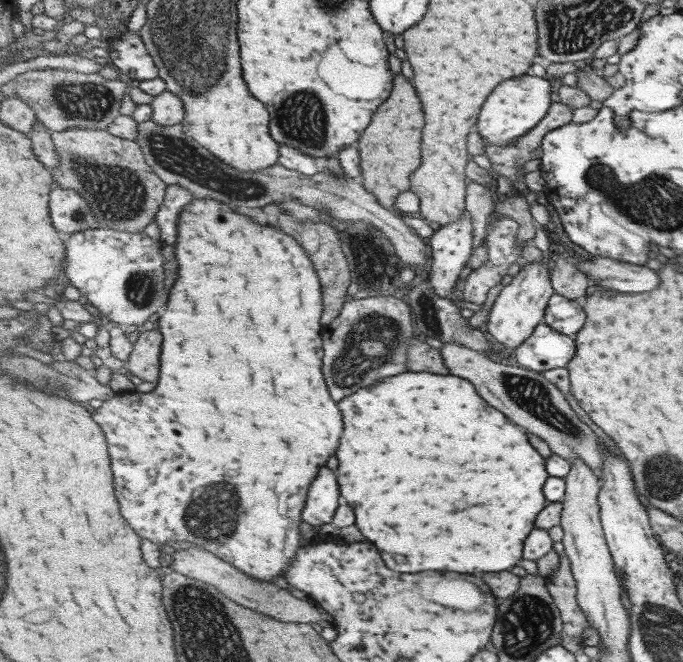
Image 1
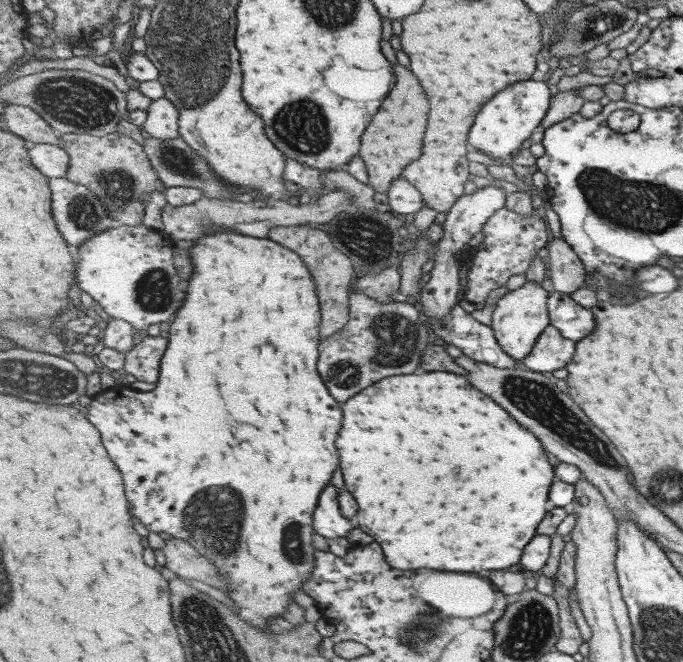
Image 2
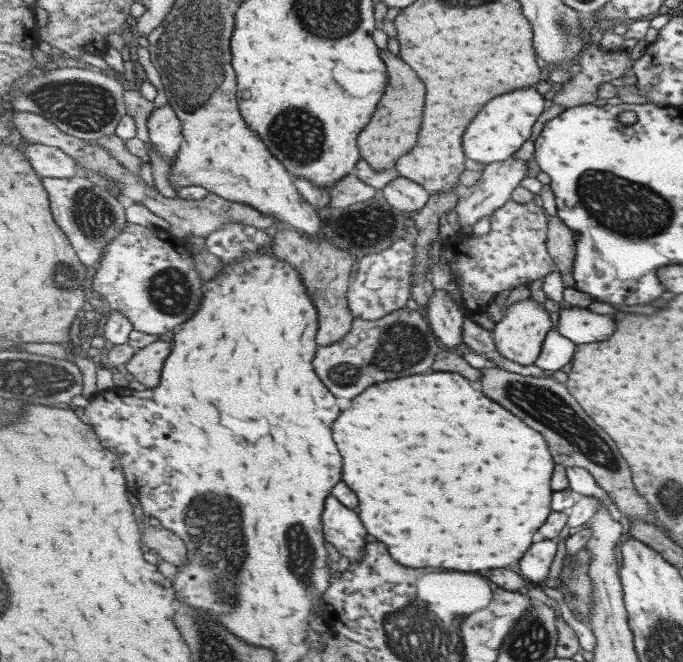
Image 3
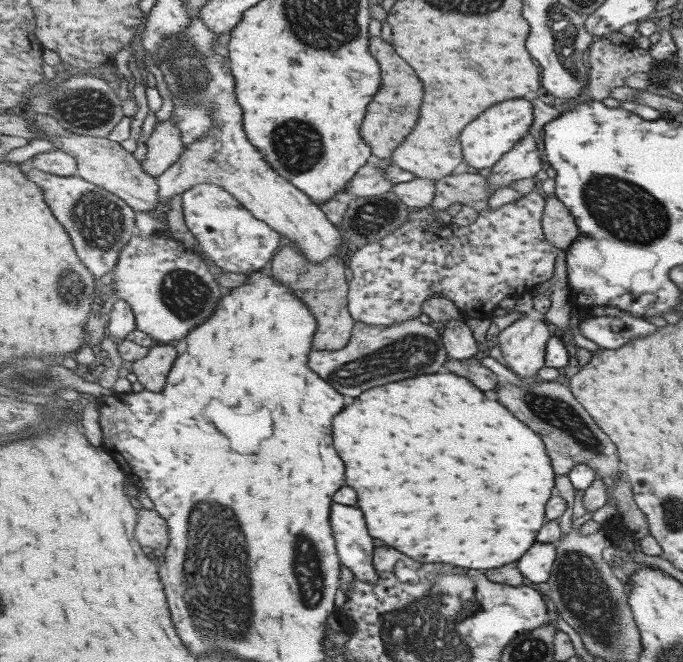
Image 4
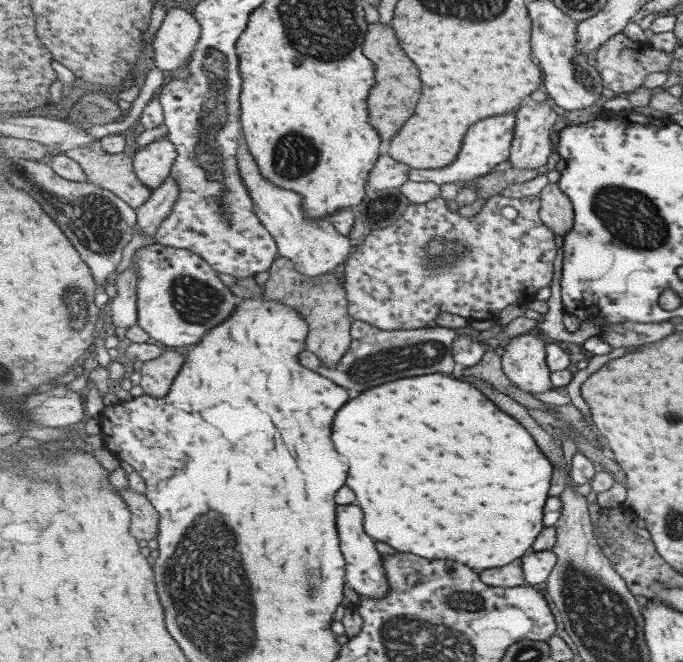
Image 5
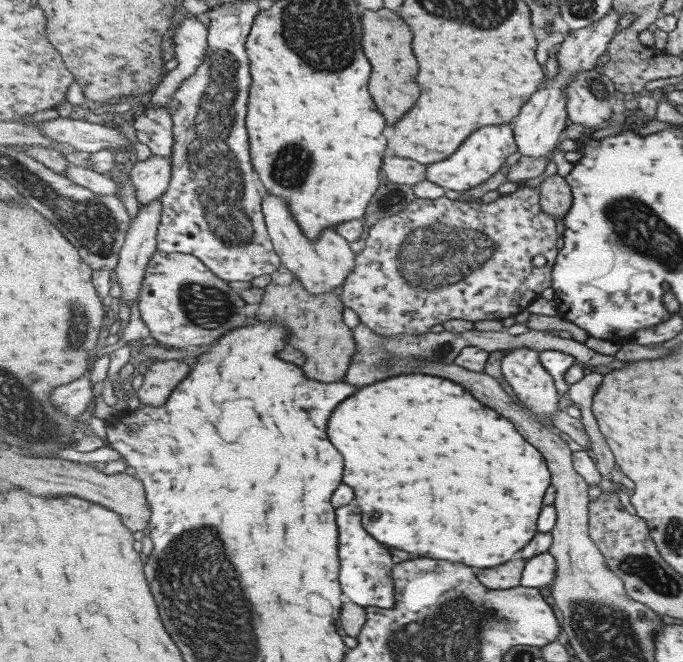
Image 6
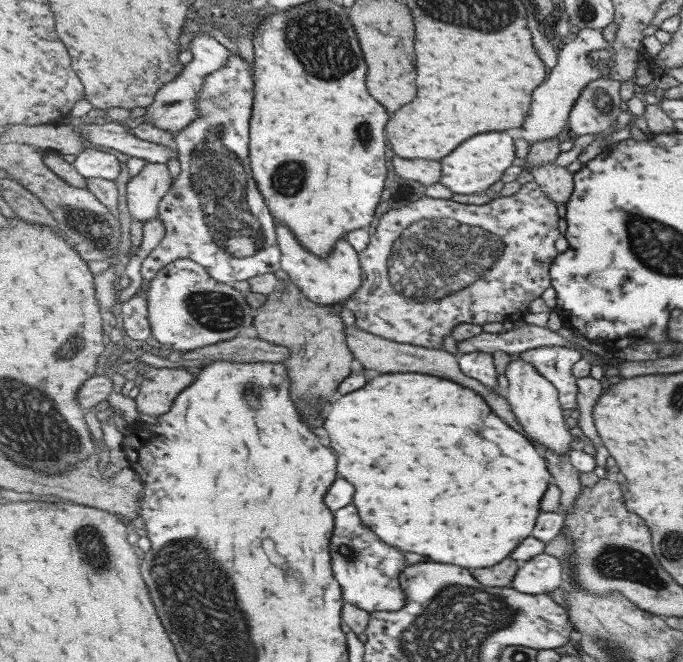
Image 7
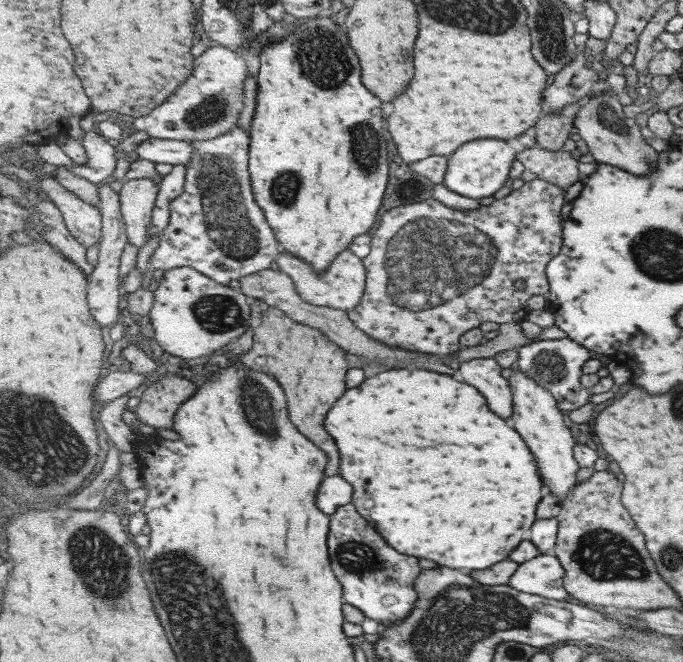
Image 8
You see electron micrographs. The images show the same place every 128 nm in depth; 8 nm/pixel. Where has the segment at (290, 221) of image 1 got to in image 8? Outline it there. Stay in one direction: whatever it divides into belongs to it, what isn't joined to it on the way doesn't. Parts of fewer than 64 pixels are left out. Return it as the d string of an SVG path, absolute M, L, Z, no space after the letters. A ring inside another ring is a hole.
M277 308L263 314L261 325L254 329L254 342L249 353L242 358L244 367L250 370L274 375L284 387L288 398L288 410L293 424L309 438L313 444L321 446L327 452L329 466L325 470L327 476L339 474L341 454L333 436L325 430L323 422L333 404L347 392L345 378L349 370L345 350L333 343L323 332L295 322ZM307 424L307 426L305 426Z

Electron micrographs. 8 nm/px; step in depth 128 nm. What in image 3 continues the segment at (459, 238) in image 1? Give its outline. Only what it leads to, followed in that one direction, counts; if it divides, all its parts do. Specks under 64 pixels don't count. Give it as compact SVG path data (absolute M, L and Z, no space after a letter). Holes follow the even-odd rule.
M511 157L504 161L486 165L475 185L466 187L459 196L455 212L459 216L459 225L473 225L483 216L492 216L497 209L507 204L513 190L529 176L529 164L526 160ZM435 290L433 296L426 308L432 330L441 343L451 348L459 348L464 343L466 318L445 290Z

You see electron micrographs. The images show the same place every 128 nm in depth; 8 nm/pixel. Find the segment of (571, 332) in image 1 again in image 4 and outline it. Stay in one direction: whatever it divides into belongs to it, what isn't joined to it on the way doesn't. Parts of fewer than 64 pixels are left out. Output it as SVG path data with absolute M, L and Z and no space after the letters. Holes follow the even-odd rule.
M623 316L585 317L579 322L579 329L583 336L602 348L617 350L629 344L635 338L645 338L655 334L659 328L643 318Z

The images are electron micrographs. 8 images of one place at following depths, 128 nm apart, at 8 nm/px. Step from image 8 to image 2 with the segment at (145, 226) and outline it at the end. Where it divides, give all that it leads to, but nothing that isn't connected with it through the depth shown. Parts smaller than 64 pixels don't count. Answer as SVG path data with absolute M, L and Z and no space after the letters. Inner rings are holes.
M166 97L152 100L147 111L147 119L143 124L145 130L153 138L159 140L175 140L181 136L180 112L177 106Z

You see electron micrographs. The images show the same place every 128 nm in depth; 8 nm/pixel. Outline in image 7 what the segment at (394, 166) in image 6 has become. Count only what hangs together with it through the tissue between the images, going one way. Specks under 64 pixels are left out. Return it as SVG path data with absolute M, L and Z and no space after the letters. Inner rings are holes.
M396 154L392 164L395 172L405 179L416 180L427 186L441 183L443 176L441 160L407 159Z

